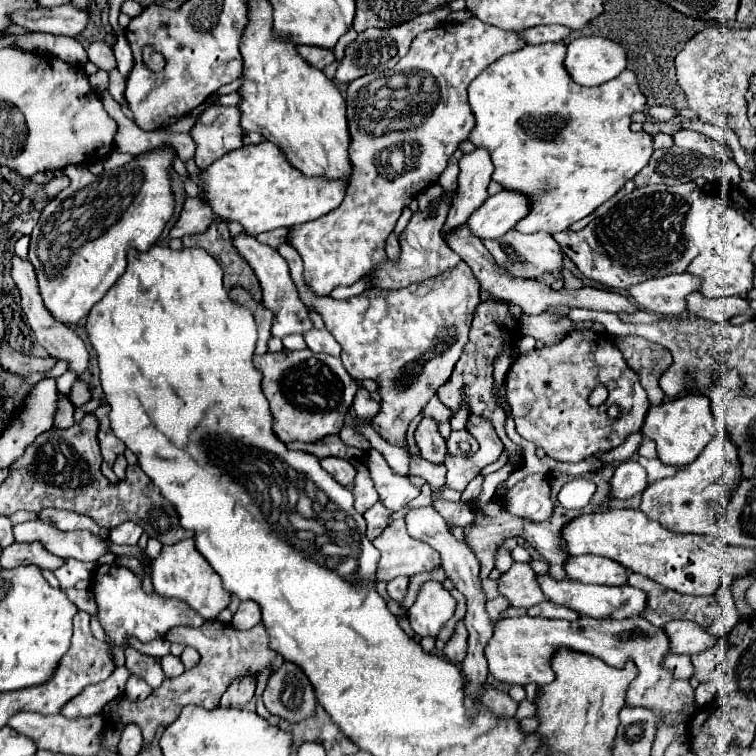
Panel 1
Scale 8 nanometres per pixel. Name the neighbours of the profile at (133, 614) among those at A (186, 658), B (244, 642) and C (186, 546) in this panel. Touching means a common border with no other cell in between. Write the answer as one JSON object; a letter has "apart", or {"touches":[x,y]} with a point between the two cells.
{"A":"apart","B":{"touches":[184,625]},"C":{"touches":[184,602]}}

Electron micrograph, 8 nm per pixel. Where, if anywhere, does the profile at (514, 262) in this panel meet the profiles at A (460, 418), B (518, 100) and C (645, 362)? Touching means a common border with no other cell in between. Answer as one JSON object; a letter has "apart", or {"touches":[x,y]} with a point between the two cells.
{"A":"apart","B":{"touches":[533,232]},"C":"apart"}

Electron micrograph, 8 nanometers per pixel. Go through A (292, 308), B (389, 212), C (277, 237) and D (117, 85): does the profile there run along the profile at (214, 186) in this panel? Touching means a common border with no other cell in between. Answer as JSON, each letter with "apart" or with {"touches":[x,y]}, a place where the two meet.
{"A":{"touches":[250,233]},"B":{"touches":[327,212]},"C":{"touches":[274,229]},"D":"apart"}

